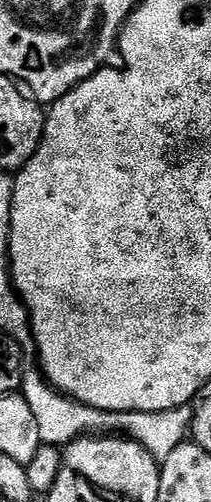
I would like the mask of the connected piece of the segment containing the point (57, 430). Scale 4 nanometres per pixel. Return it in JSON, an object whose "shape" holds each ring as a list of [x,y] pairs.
{"shape":[[[27,367],[22,373],[20,394],[28,402],[28,407],[36,417],[36,426],[40,429],[43,444],[62,450],[66,445],[81,440],[84,436],[117,434],[119,437],[135,440],[137,444],[144,446],[144,450],[148,450],[148,454],[152,454],[155,460],[161,462],[168,458],[168,454],[172,454],[172,450],[176,450],[176,446],[187,443],[191,435],[194,410],[190,404],[159,412],[102,412],[59,392],[42,375],[41,367],[33,367]]]}

